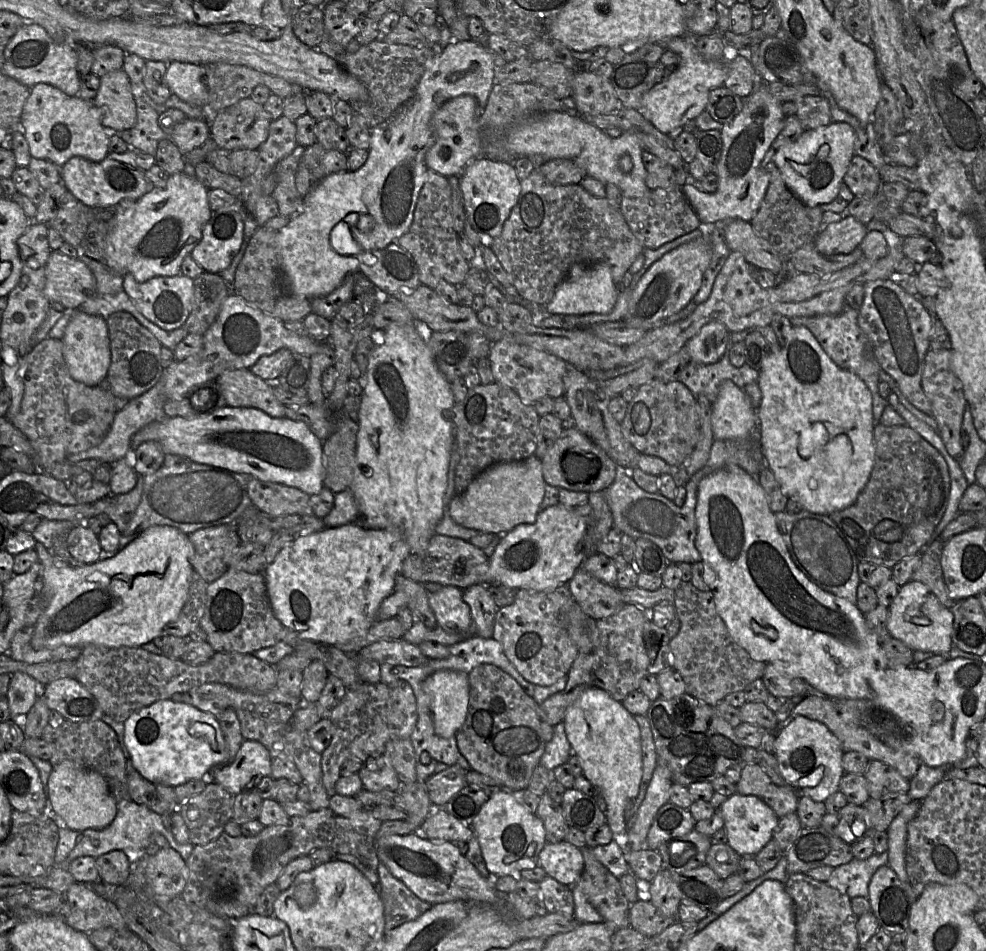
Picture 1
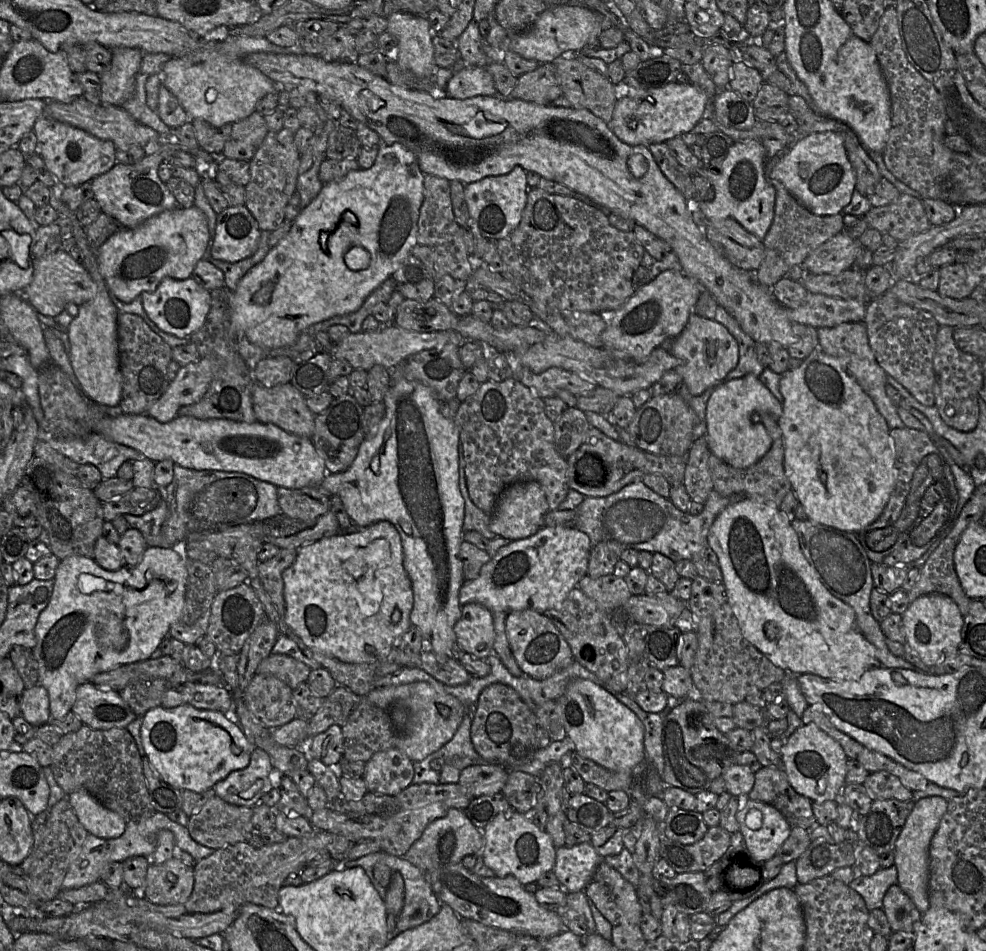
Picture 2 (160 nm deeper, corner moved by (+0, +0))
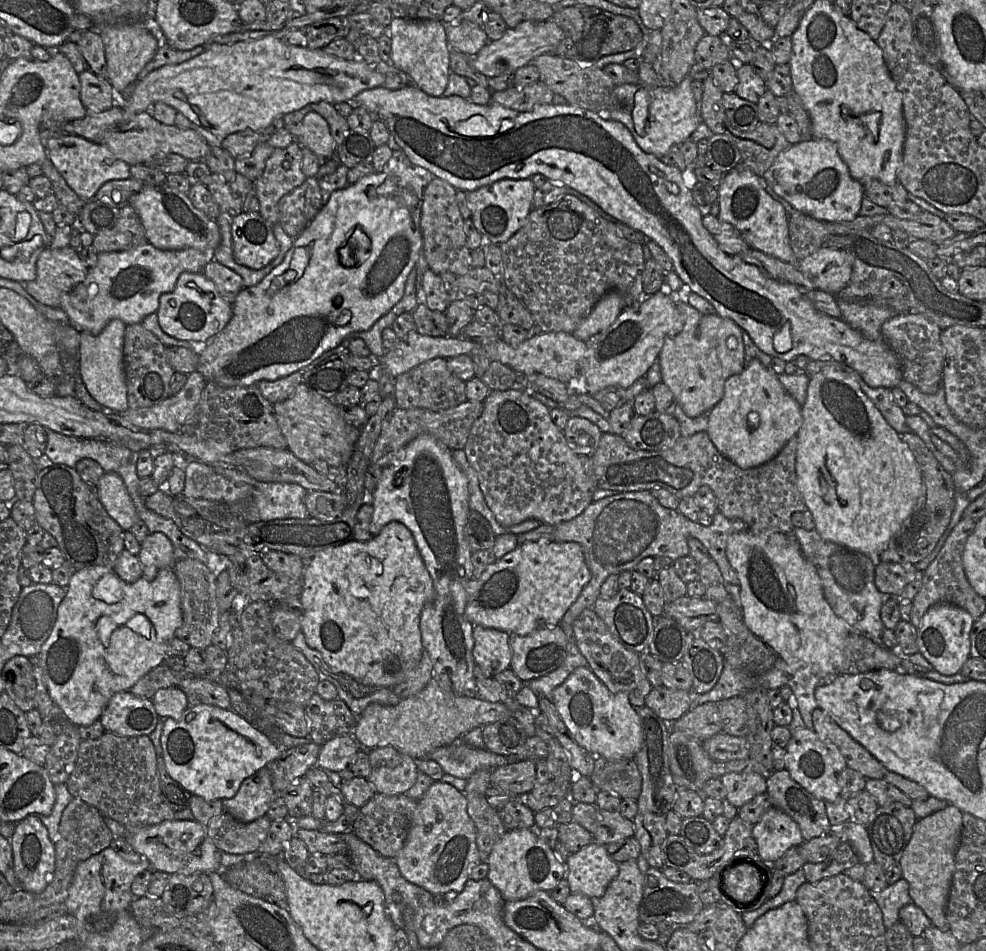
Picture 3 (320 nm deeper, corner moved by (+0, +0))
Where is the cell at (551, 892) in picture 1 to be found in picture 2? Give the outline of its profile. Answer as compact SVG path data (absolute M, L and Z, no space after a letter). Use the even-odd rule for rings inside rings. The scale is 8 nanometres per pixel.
M583 891L567 893L565 905L557 907L556 912L566 928L574 934L597 933L596 924Z

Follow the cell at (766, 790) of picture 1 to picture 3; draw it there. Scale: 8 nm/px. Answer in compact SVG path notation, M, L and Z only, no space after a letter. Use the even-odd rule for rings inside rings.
M787 769L773 771L766 784L766 794L773 807L788 814L799 825L804 841L831 831L825 801L794 781Z

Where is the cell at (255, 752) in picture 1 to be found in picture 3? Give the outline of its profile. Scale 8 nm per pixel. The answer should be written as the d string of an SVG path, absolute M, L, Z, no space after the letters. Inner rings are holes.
M268 767L246 778L233 798L223 799L225 812L242 823L250 823L267 815L276 792Z

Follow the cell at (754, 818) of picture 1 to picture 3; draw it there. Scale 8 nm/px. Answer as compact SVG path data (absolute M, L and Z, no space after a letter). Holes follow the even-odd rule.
M769 808L754 824L752 837L758 847L760 862L771 865L785 852L804 842L799 825L778 808Z

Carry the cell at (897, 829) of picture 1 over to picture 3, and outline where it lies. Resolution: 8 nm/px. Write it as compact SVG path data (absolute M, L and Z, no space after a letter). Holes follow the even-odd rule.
M949 804L944 809L918 819L912 837L900 859L902 878L909 884L909 894L933 926L942 931L950 930L946 906L955 870L955 854L962 832L963 812Z

